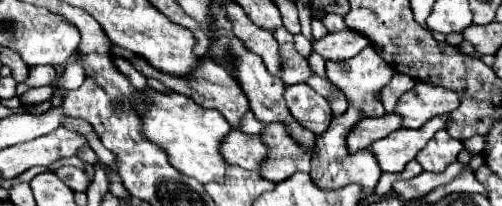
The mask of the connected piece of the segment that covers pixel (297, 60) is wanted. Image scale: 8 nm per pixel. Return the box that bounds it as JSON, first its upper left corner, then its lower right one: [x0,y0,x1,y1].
[274,27,312,85]

